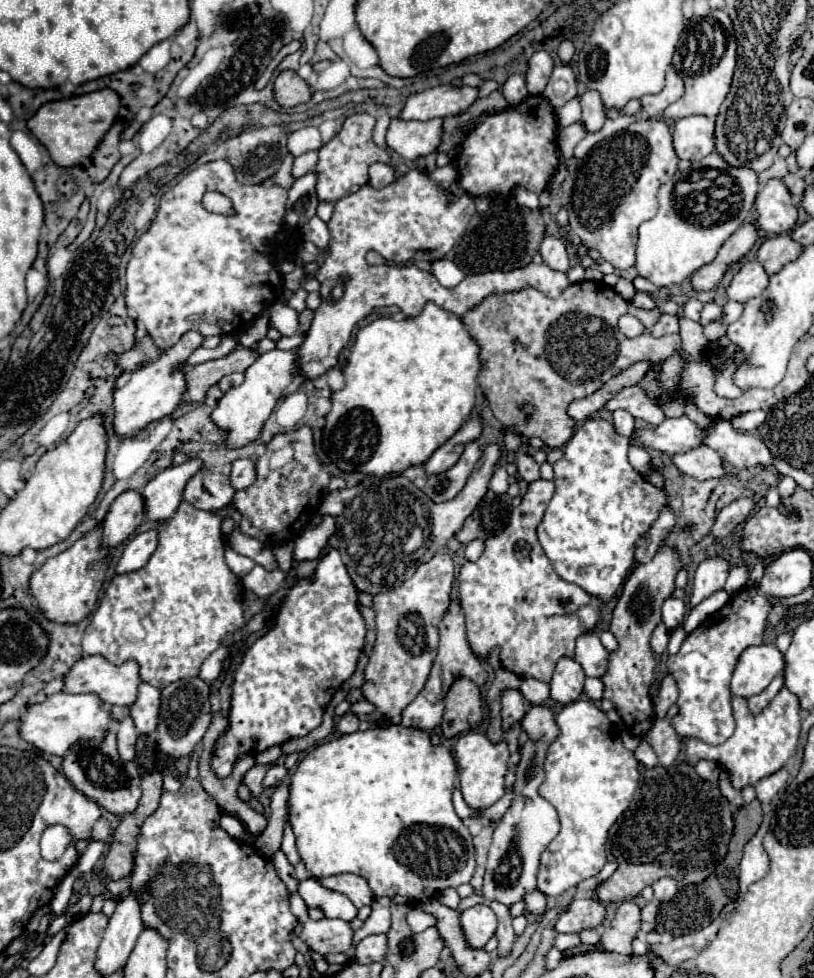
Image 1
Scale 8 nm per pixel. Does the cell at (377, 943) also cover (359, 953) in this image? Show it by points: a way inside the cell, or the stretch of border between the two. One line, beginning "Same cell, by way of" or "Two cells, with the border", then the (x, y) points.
Same cell, by way of (372, 950)

